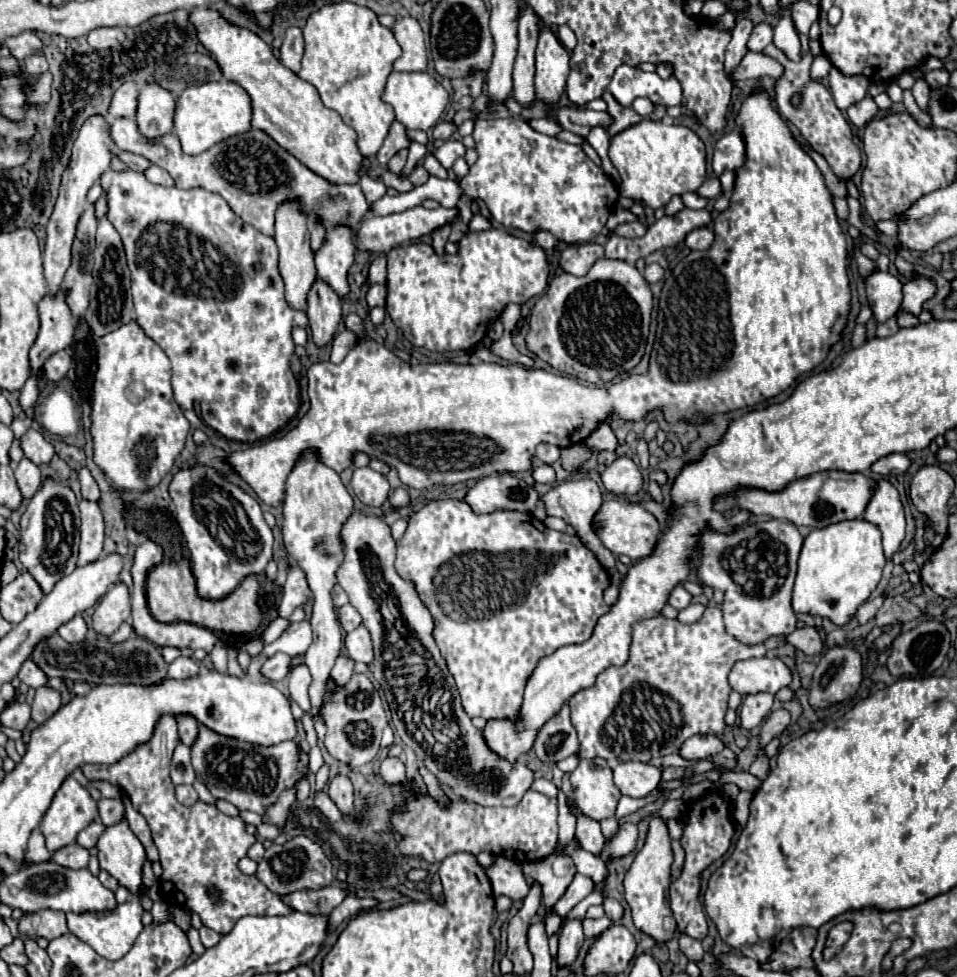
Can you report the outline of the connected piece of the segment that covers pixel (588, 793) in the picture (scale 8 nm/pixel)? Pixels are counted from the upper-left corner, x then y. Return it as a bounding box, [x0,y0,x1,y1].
[571,760,621,822]

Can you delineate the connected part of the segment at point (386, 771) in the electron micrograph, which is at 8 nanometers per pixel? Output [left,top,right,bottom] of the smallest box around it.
[379,756,405,784]

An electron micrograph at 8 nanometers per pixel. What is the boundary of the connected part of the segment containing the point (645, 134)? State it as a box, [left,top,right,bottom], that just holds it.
[609,120,705,208]

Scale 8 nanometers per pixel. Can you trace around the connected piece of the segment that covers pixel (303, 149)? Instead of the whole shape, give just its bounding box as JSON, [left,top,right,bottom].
[191,8,363,184]

